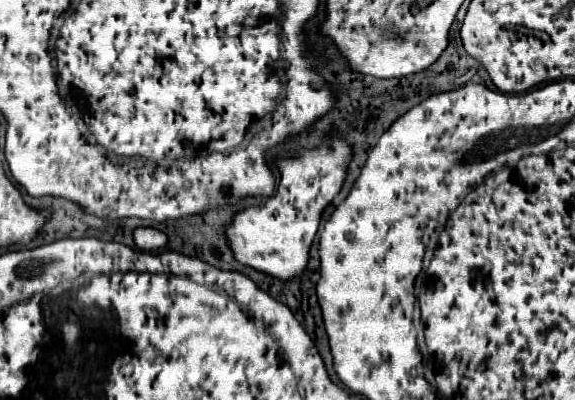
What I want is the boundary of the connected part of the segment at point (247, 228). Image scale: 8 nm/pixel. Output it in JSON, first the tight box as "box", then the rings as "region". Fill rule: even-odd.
{"box":[227,137,349,279],"region":[[[333,137],[327,147],[303,151],[297,157],[279,159],[281,183],[277,193],[261,207],[247,207],[237,213],[235,221],[227,227],[227,239],[235,259],[277,279],[291,279],[303,273],[307,267],[311,241],[319,227],[321,211],[341,191],[349,157],[349,145]]]}

